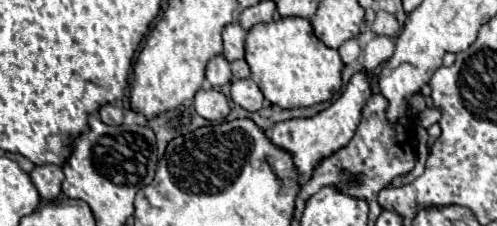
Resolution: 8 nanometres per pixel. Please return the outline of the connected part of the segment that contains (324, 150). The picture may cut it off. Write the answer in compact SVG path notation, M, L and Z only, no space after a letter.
M360 70L350 78L350 82L348 82L346 90L342 92L342 96L334 104L330 104L326 110L322 110L322 112L318 112L318 114L314 114L310 118L282 120L282 122L276 122L270 128L272 142L292 154L296 170L298 170L298 184L300 186L304 186L310 180L314 168L318 166L318 162L322 158L326 158L332 152L336 152L338 148L346 146L350 142L350 138L354 136L354 130L360 124L360 114L362 114L364 102L372 94L370 80L372 80L370 74L366 70Z

